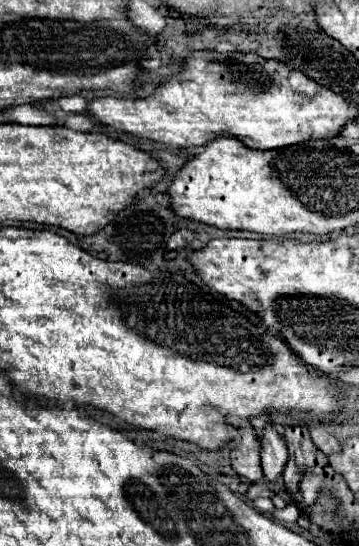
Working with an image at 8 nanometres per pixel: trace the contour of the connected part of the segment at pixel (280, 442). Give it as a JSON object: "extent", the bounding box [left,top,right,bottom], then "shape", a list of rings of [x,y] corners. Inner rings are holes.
{"extent":[261,428,287,480],"shape":[[[265,428],[261,438],[261,466],[265,478],[275,480],[283,472],[285,462],[287,462],[285,440],[277,432],[273,432],[273,428]]]}

